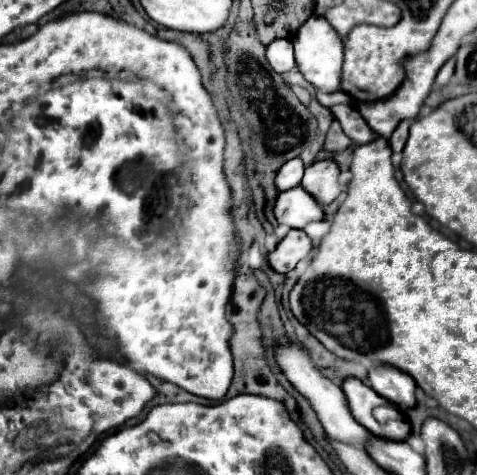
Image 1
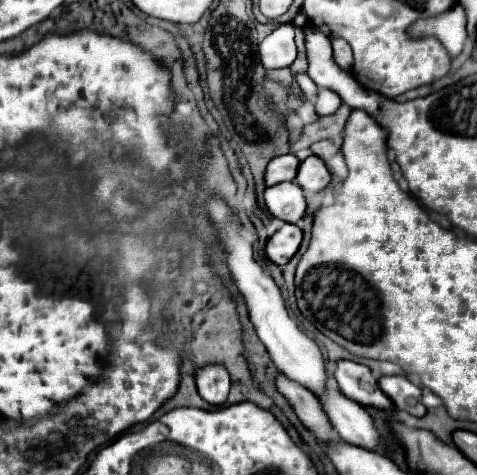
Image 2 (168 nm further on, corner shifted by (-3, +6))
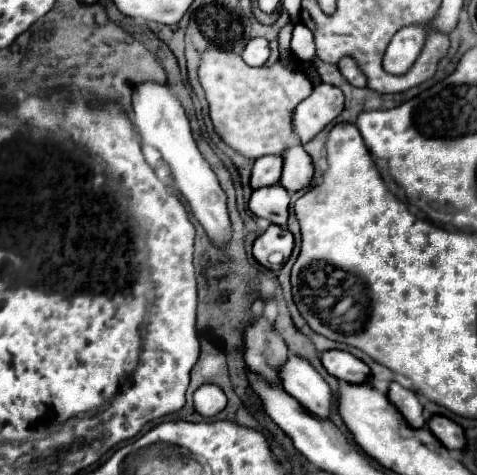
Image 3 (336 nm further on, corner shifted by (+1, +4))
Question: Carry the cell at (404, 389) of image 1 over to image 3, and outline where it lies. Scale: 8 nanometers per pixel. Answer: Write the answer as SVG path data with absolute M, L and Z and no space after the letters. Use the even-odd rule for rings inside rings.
M391 382L389 386L389 398L395 404L395 408L403 414L405 422L411 428L423 428L425 426L425 418L423 418L423 408L419 404L419 398L413 390L403 388L397 382Z

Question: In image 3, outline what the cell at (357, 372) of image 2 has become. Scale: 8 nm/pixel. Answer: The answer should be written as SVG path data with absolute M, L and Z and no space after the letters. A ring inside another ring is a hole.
M325 350L321 352L321 364L337 380L345 380L345 382L369 382L371 380L369 366L357 356L353 356L351 352Z

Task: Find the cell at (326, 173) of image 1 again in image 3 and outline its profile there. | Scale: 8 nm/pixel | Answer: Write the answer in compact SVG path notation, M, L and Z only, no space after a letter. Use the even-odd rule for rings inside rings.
M293 146L285 150L281 158L283 158L283 174L279 184L289 192L297 192L309 186L313 176L313 162L309 154L303 150L303 146Z

